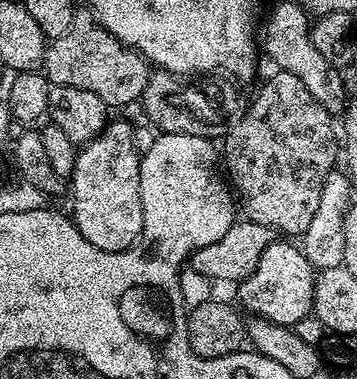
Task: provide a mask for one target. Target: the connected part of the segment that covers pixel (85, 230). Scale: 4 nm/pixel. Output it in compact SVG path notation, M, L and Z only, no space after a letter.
M110 120L101 134L78 148L71 174L71 216L87 243L108 253L121 253L137 244L143 231L140 170L141 153L133 142L133 129L125 121Z

